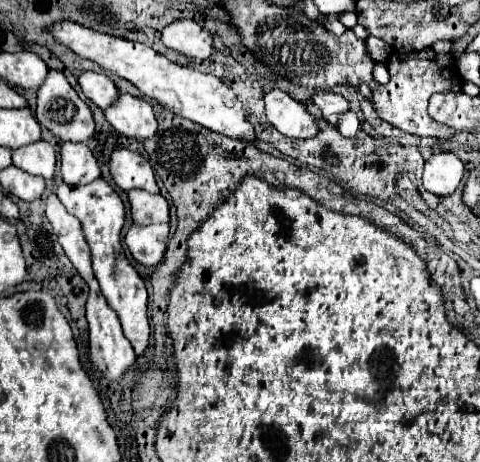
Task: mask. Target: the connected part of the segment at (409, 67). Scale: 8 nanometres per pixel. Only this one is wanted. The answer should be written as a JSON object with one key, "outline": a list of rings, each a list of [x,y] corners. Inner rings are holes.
{"outline":[[[425,49],[419,53],[391,53],[391,57],[387,59],[387,69],[389,69],[389,83],[383,87],[373,89],[373,97],[371,97],[371,105],[377,111],[377,115],[391,123],[393,127],[405,131],[405,133],[413,133],[413,135],[421,135],[421,137],[435,137],[435,139],[449,139],[455,135],[455,129],[441,125],[437,121],[433,121],[427,115],[427,103],[429,97],[437,91],[449,91],[449,93],[461,93],[463,87],[457,81],[457,69],[453,75],[453,55],[439,55],[433,49]]]}

